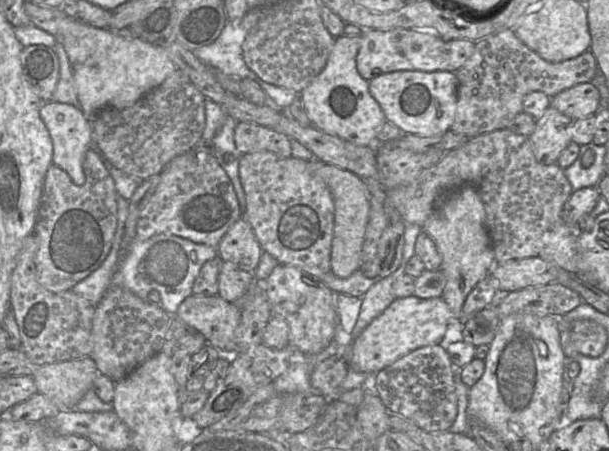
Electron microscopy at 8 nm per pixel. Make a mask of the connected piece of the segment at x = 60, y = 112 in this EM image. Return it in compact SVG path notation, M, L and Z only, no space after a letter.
M45 102L39 111L53 144L52 164L63 169L76 185L83 185L86 176L83 171L83 159L92 147L92 127L79 106L60 102Z

